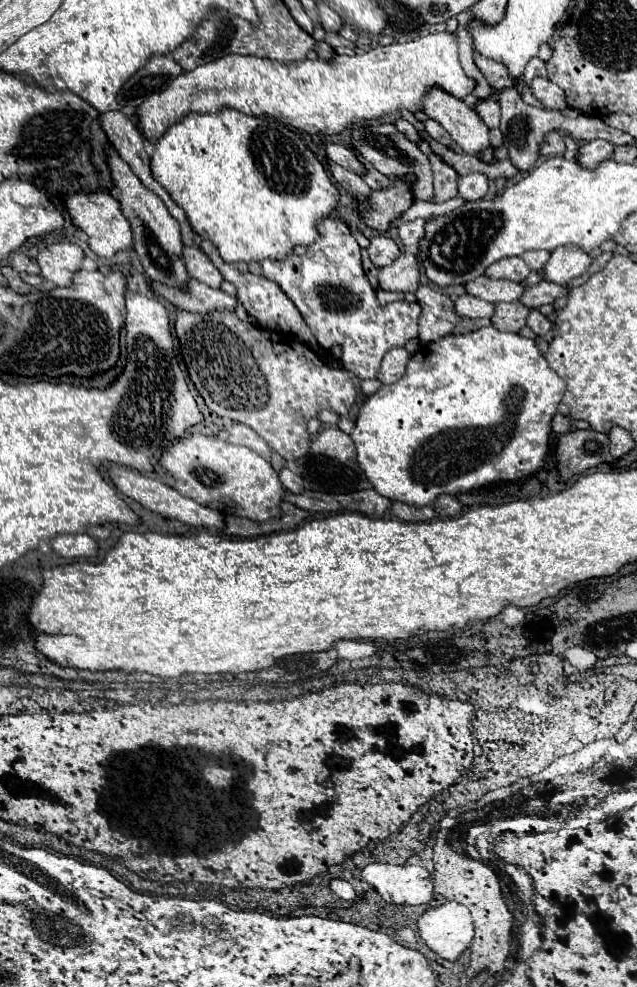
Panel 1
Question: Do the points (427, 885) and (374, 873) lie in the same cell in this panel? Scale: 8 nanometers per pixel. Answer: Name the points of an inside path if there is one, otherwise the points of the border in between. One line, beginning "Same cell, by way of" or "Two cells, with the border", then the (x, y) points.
Same cell, by way of (400, 884)

